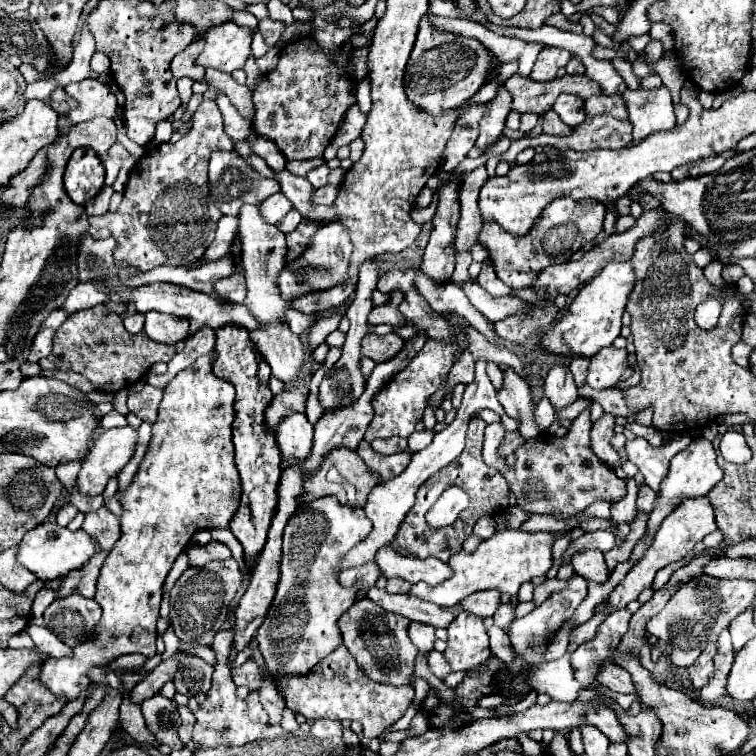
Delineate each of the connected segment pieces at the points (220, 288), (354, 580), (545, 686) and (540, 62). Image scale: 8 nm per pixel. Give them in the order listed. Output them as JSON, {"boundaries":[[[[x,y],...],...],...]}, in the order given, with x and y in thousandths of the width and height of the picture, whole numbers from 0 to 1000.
{"boundaries":[[[[321,357],[319,362],[311,362],[311,368],[292,368],[284,376],[284,386],[292,397],[303,397],[303,399],[321,399],[324,397],[324,368],[321,368]]],[[[496,741],[485,743],[483,749],[472,749],[472,751],[459,751],[448,759],[451,772],[454,775],[472,775],[475,780],[483,780],[483,775],[496,775],[496,770],[501,767],[504,754],[499,749]]],[[[747,862],[747,868],[742,868],[739,873],[710,881],[710,886],[705,886],[700,897],[705,913],[729,921],[729,926],[734,929],[761,929],[766,923],[766,915],[776,907],[763,902],[753,868],[755,865]]],[[[721,61],[710,74],[710,82],[708,82],[700,103],[708,108],[729,108],[729,106],[734,106],[737,93],[745,90],[753,79],[755,79],[755,71],[750,71],[747,66]]]]}

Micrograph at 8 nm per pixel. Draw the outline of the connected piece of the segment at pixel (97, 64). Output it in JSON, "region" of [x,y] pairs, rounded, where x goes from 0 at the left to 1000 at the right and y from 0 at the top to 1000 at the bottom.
{"region":[[[126,69],[119,82],[120,91],[131,97],[144,97],[146,94],[146,79],[135,69]]]}

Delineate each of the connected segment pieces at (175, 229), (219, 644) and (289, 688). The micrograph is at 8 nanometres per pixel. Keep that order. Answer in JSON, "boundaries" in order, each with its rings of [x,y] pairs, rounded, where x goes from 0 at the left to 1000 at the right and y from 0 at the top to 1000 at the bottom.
{"boundaries":[[[[269,132],[263,143],[258,146],[253,156],[253,172],[231,190],[210,190],[189,204],[189,209],[173,222],[171,238],[165,243],[163,267],[152,283],[136,283],[136,286],[120,286],[118,288],[118,310],[123,315],[144,315],[149,312],[155,317],[152,344],[168,347],[189,360],[208,354],[208,352],[242,352],[245,347],[263,344],[276,323],[284,315],[287,291],[292,288],[292,280],[287,272],[282,272],[276,262],[276,246],[274,246],[274,217],[276,206],[284,198],[308,198],[308,185],[295,172],[295,159],[287,146],[287,138],[282,132]]],[[[292,833],[284,841],[282,860],[287,868],[287,878],[284,878],[279,913],[276,913],[276,918],[269,918],[269,921],[250,926],[250,939],[261,950],[261,968],[255,968],[255,979],[258,979],[258,984],[271,987],[271,989],[324,987],[329,981],[337,981],[348,971],[348,966],[356,960],[353,942],[351,942],[340,915],[329,915],[329,921],[324,926],[316,926],[311,918],[311,905],[306,899],[306,886],[300,878],[306,852],[308,852],[308,836],[306,833]]],[[[456,852],[443,857],[411,889],[401,894],[374,892],[369,897],[358,892],[358,902],[374,918],[382,939],[401,944],[406,952],[440,950],[440,952],[478,955],[480,974],[485,976],[501,976],[504,966],[520,960],[536,944],[536,937],[541,937],[549,915],[544,905],[522,910],[515,905],[499,905],[488,899],[480,892],[480,886],[472,881],[470,870],[456,857]]]]}

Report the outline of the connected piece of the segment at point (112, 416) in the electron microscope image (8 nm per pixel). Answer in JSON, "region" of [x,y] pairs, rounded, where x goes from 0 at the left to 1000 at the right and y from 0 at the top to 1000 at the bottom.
{"region":[[[144,545],[144,548],[139,548],[136,553],[134,553],[134,563],[136,563],[136,569],[147,569],[147,566],[157,566],[157,563],[165,563],[168,561],[168,556],[165,556],[165,550],[163,548],[157,548],[157,545]]]}

